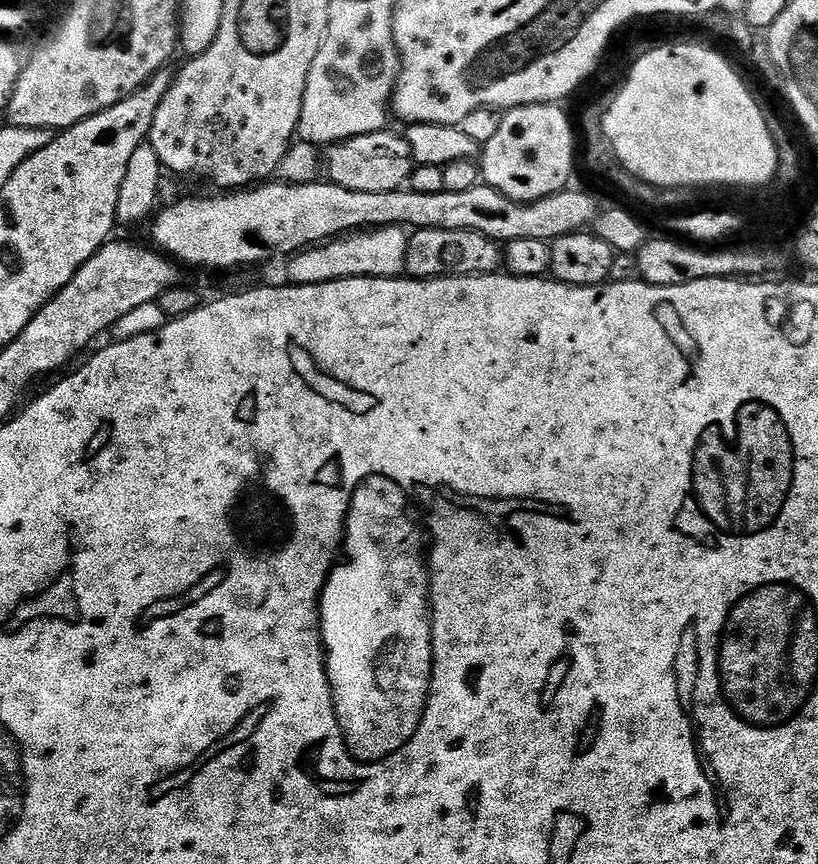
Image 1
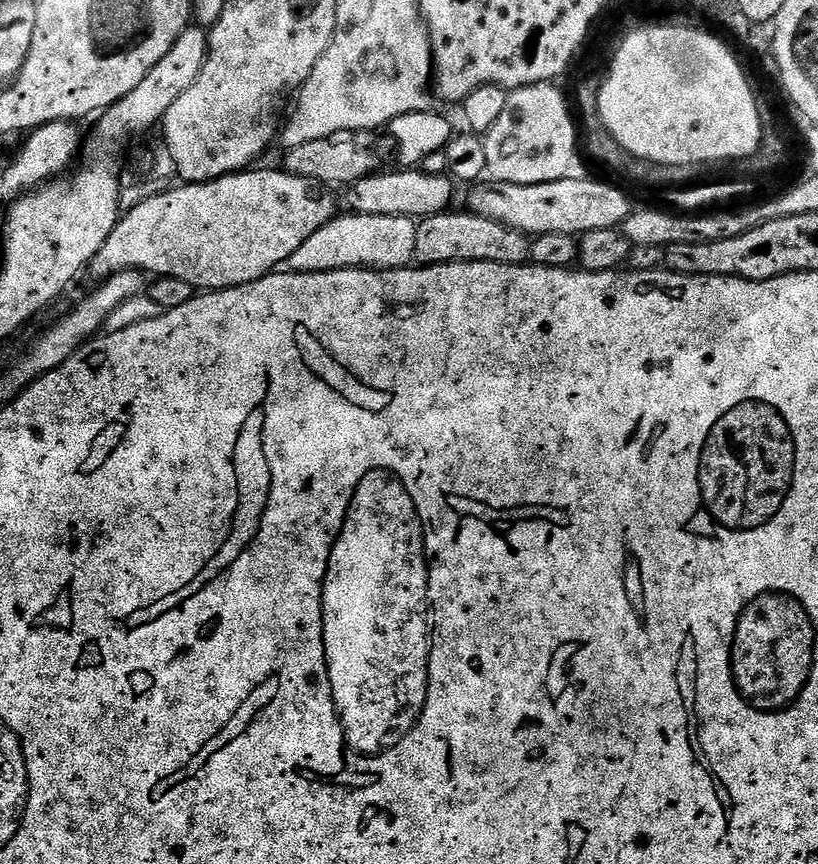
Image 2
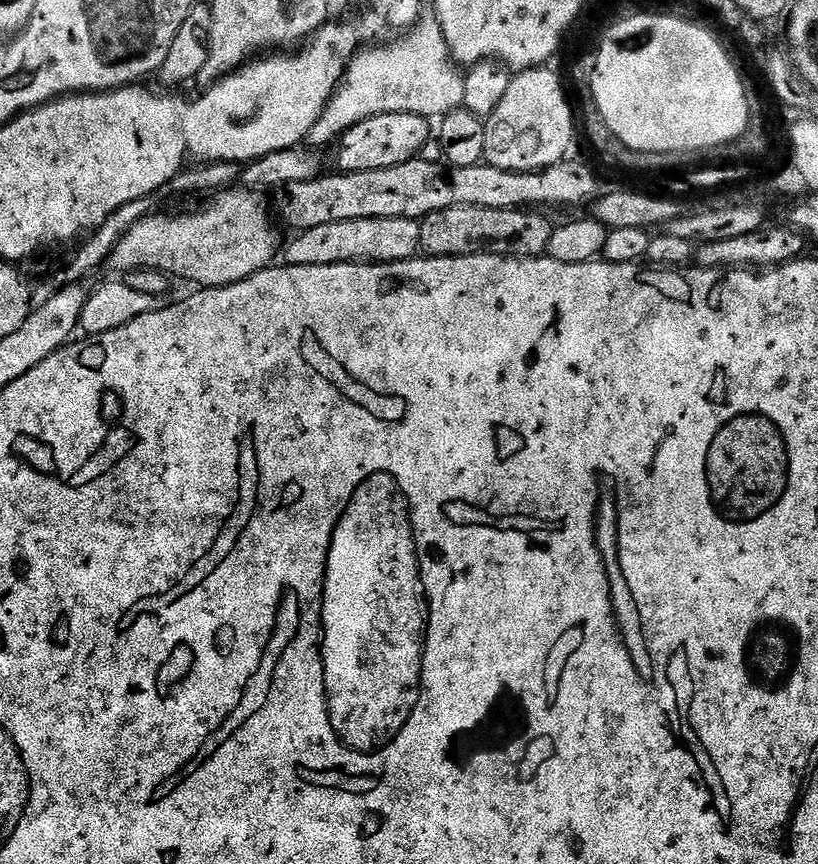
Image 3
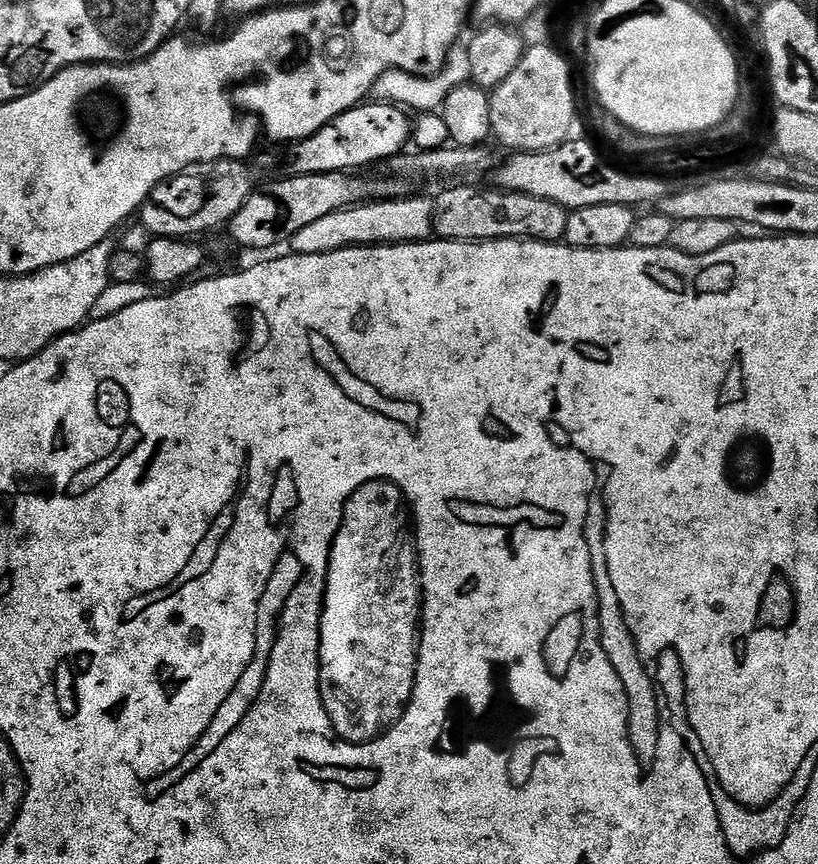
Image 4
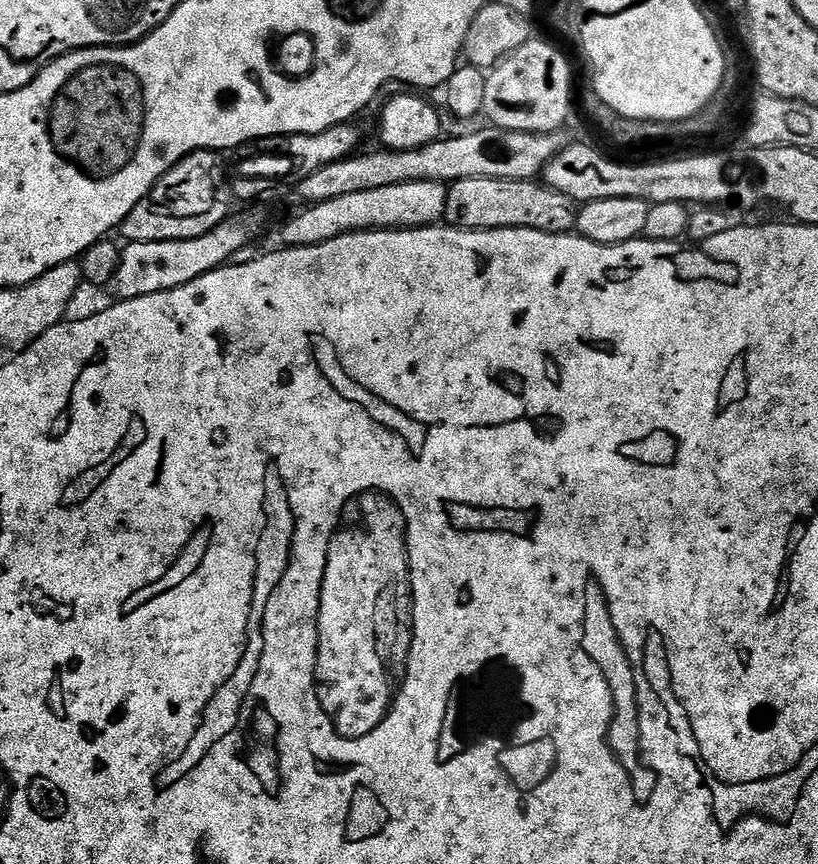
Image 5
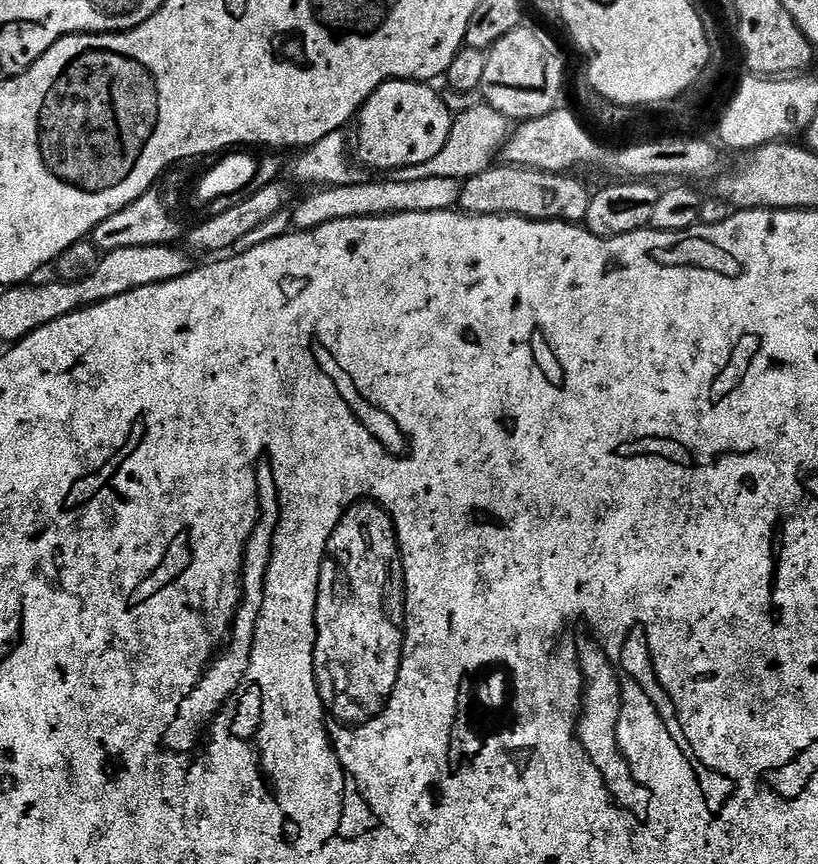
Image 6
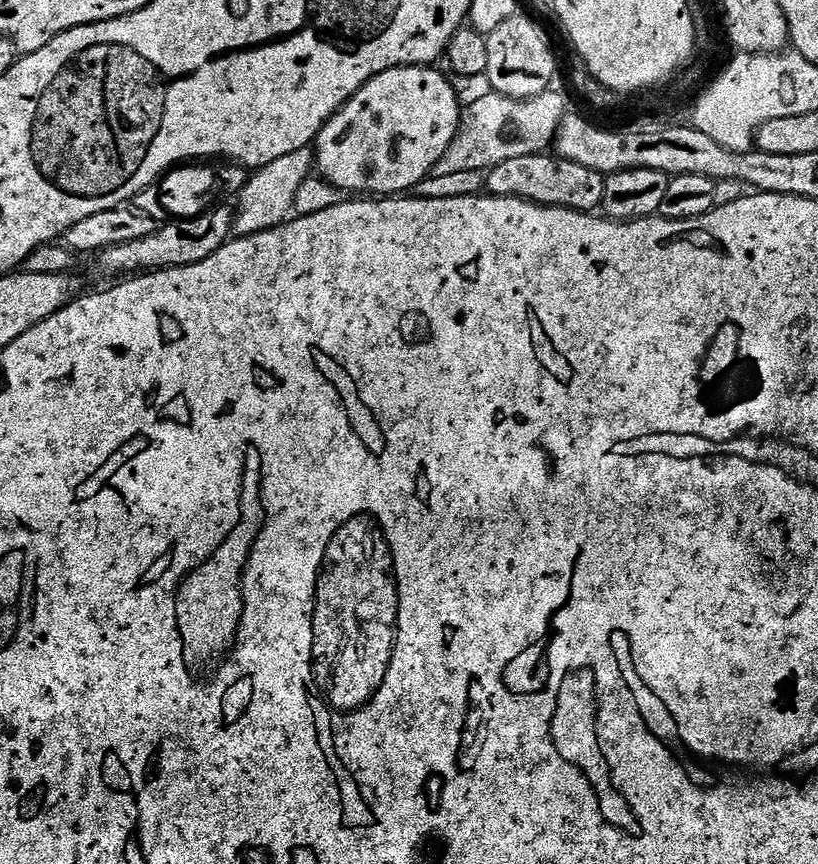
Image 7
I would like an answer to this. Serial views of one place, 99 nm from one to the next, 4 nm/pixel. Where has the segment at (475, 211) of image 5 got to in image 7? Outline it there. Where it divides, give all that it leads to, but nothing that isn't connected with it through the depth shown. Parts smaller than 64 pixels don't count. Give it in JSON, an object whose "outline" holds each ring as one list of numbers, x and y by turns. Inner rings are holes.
{"outline":[[541,154,510,158,487,169,486,192,489,196,529,200,531,204,541,204,543,208,565,208,592,214,602,202,605,179,605,173,571,164,569,160,561,160,552,154]]}

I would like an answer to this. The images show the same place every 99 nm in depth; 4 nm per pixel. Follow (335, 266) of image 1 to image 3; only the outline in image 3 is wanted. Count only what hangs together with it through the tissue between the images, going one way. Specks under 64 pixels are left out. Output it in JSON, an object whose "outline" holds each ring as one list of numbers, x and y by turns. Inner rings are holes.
{"outline":[[358,218,350,222,330,222,330,226,314,226,293,237,288,249,286,244,282,252,283,263,290,266,357,262,393,264,399,260,411,260,420,252,420,221,410,218]]}

